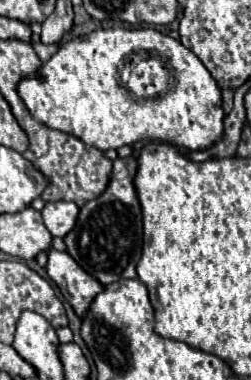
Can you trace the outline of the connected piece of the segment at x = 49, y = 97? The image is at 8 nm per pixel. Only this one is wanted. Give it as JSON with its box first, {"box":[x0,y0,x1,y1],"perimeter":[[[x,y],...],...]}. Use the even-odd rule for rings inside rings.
{"box":[17,29,225,151],"perimeter":[[[97,29],[85,37],[61,41],[51,59],[41,65],[37,77],[19,81],[17,93],[35,121],[69,133],[99,151],[153,139],[201,151],[215,145],[223,135],[225,115],[217,81],[187,47],[155,29]],[[137,51],[153,51],[169,63],[175,77],[173,91],[139,101],[121,85],[119,61]]]}

